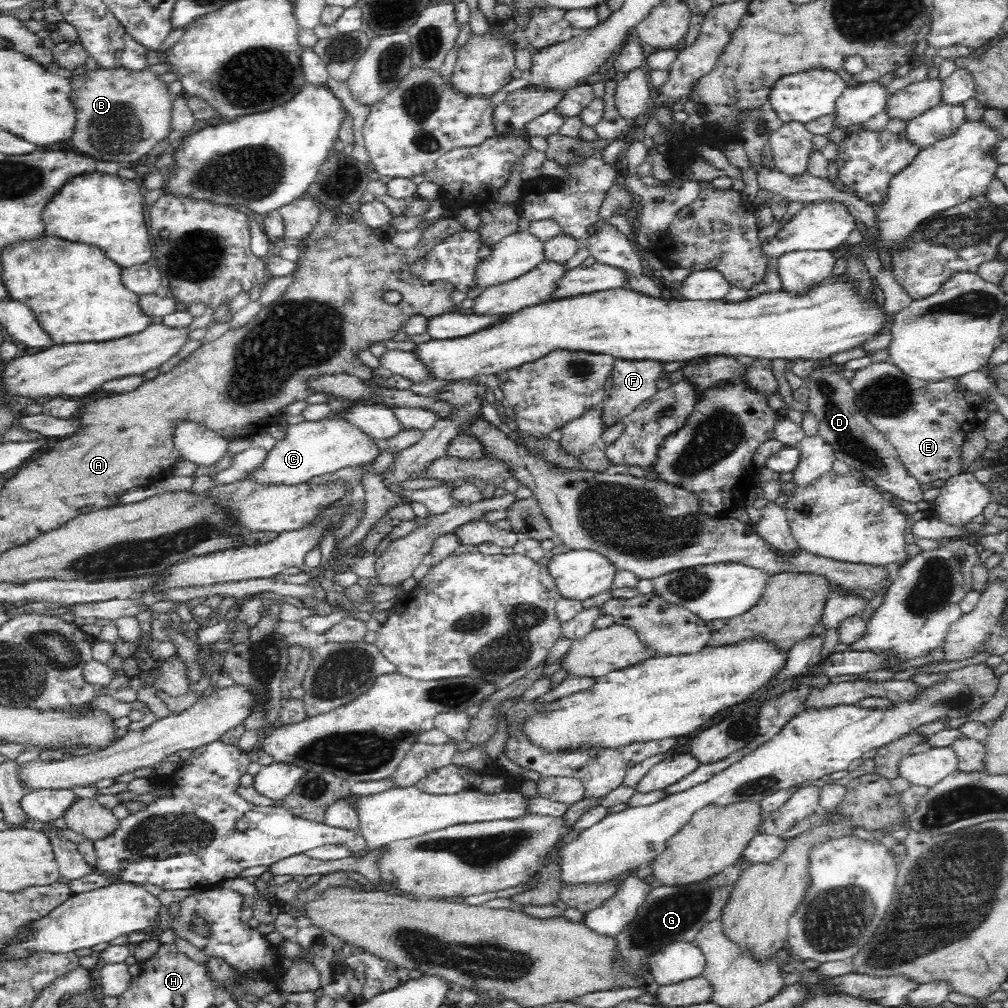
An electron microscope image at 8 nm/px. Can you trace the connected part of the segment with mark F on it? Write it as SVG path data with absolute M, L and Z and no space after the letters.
M617 358L611 372L613 382L611 396L604 404L606 426L615 424L624 415L630 414L641 402L656 394L658 380L666 375L664 368L666 368L666 361L662 360Z

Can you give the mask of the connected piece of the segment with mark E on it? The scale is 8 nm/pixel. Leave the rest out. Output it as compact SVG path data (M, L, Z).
M874 362L857 370L849 380L855 392L855 403L860 412L894 445L899 462L905 472L918 484L943 483L945 479L962 472L960 467L961 445L968 432L978 424L976 406L966 402L948 380L922 379L908 375L893 362Z

